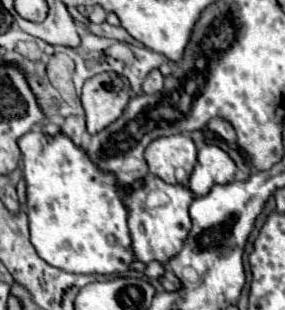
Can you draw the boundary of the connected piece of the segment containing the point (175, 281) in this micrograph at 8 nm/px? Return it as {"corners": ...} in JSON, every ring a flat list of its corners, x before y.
{"corners":[[166,271,166,273,164,273,164,277,160,279,160,283,162,283,162,285,164,285,164,289,166,289,166,291,170,291,170,293,176,293,176,291,180,291,180,289,182,289,180,279,178,279,172,271]]}

